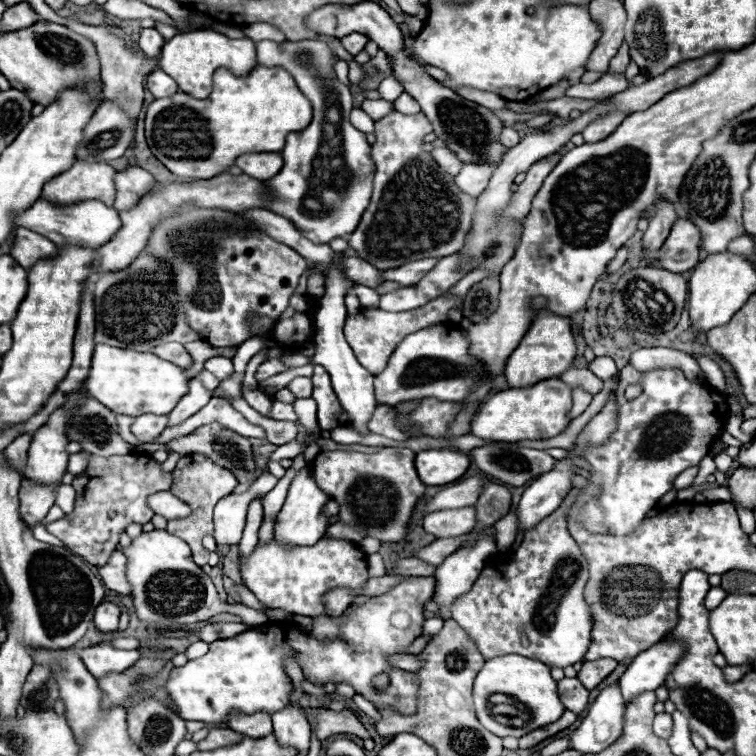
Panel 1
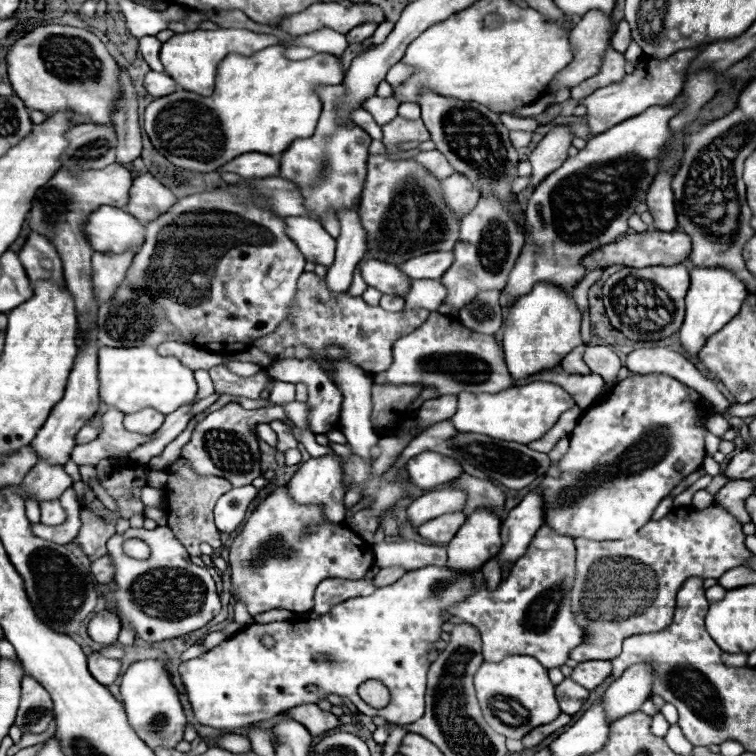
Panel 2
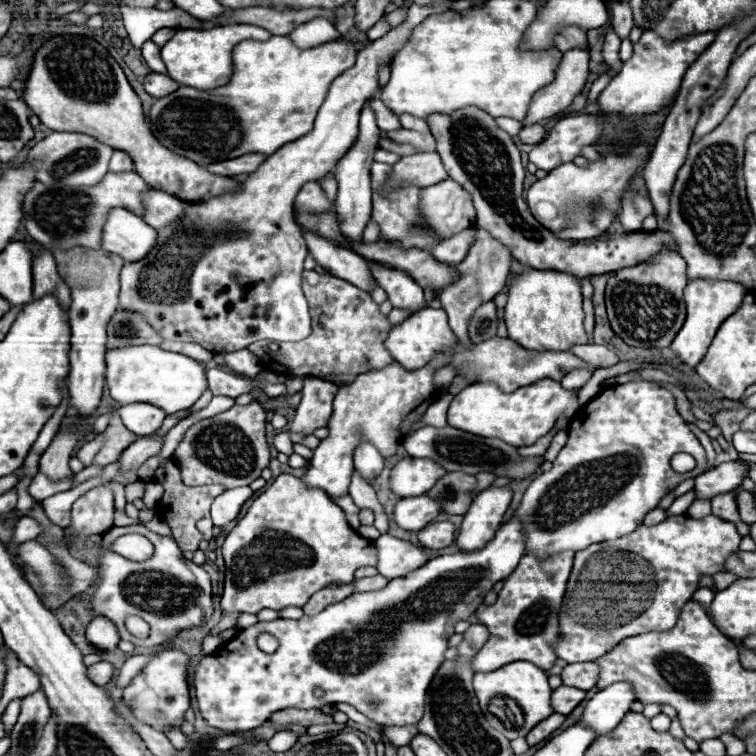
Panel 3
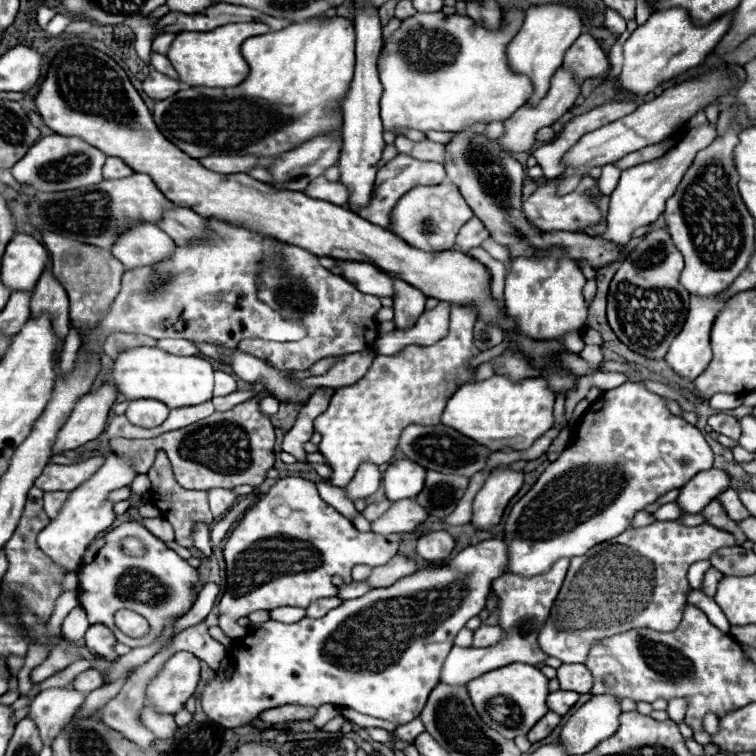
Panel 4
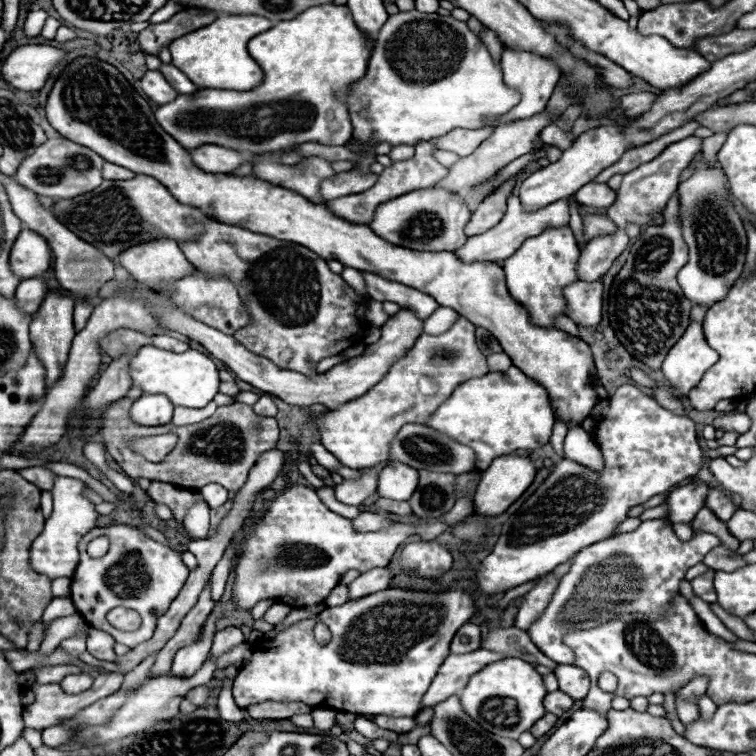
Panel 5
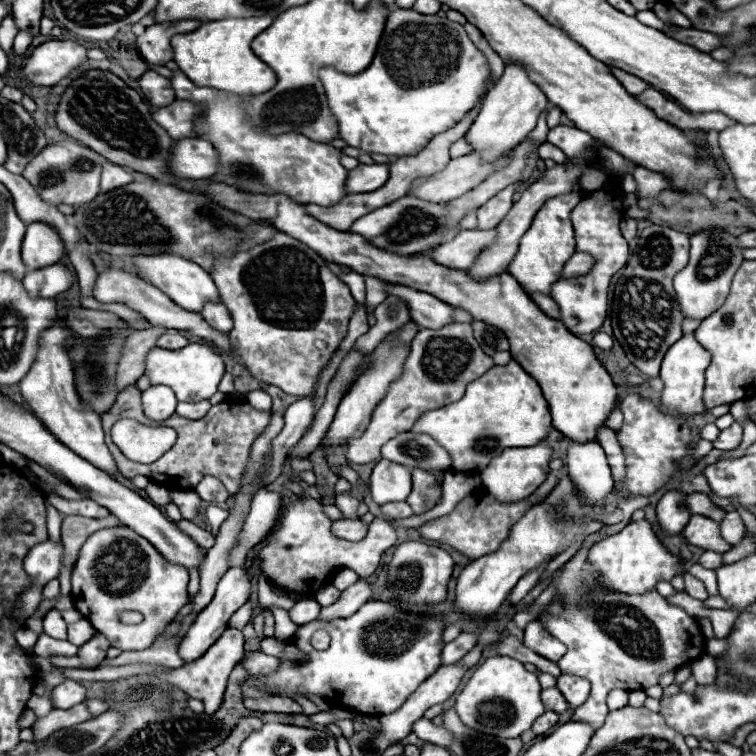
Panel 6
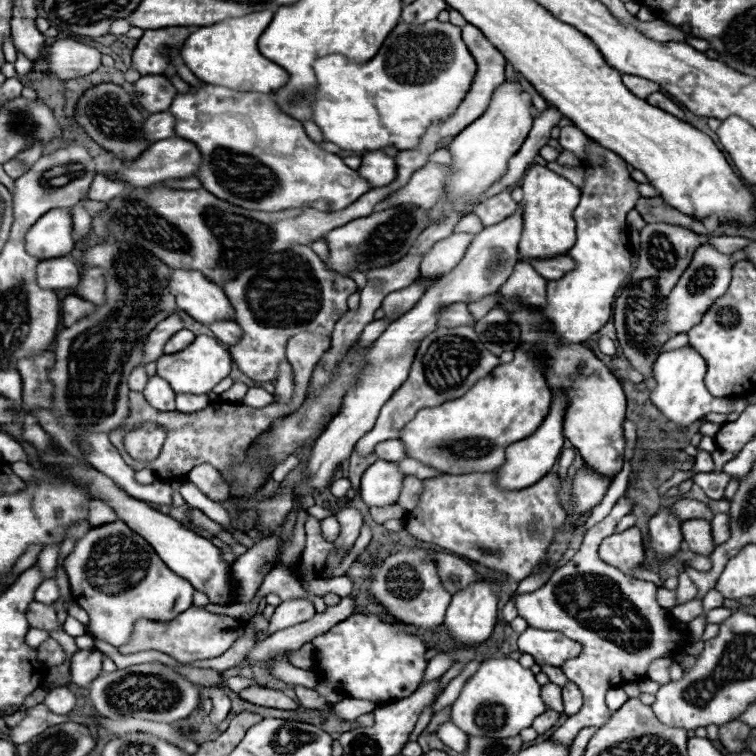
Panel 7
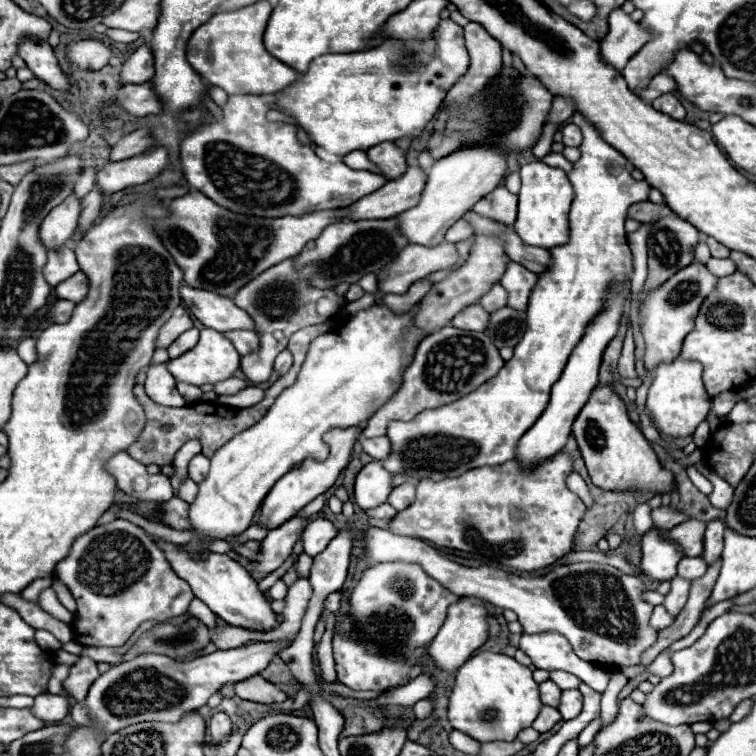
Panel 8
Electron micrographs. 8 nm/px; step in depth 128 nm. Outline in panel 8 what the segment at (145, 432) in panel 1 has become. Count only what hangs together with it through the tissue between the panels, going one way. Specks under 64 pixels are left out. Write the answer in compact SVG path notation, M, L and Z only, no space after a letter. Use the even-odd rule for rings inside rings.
M166 362L150 366L148 378L144 382L146 394L160 406L184 406L184 398L176 390L176 380L168 372Z

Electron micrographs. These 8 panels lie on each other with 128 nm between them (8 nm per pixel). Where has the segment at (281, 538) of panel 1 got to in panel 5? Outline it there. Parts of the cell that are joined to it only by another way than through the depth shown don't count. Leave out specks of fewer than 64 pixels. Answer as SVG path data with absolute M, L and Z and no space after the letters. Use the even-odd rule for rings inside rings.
M460 316L454 322L454 326L440 336L422 334L416 340L416 344L400 360L396 360L396 364L390 366L386 376L376 386L372 386L364 396L350 400L336 410L328 410L324 414L318 414L314 418L314 424L320 432L320 440L322 440L324 448L328 452L332 452L342 462L342 466L354 468L354 470L386 462L388 460L388 444L392 442L392 436L396 436L396 432L400 432L400 428L404 424L426 424L428 416L432 416L432 412L436 412L436 408L456 390L458 384L462 384L470 378L478 378L478 376L488 374L486 356L476 346L474 328L476 326L472 322L468 322L466 318Z

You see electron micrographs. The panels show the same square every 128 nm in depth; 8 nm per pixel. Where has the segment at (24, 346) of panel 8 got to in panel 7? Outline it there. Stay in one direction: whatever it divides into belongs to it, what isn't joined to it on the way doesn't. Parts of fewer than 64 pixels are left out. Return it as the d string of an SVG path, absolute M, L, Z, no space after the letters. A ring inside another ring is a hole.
M52 352L18 362L18 372L22 376L22 400L28 408L52 406L52 384L48 384L48 372L52 370L52 364Z

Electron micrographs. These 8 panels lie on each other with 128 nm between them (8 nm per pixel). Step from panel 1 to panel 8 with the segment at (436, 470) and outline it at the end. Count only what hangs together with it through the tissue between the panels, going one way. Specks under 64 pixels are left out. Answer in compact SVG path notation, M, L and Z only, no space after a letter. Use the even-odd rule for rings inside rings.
M374 460L374 462L366 464L360 470L360 474L356 476L354 498L362 510L376 508L376 506L384 504L394 488L392 474L388 474L388 470L382 466L384 464L380 464L380 460Z

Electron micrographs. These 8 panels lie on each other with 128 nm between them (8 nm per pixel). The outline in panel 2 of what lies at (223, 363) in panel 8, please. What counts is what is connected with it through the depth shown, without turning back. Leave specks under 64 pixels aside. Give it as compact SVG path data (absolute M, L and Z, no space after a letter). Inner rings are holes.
M152 346L140 348L98 348L98 380L100 400L120 412L136 412L140 408L160 408L170 414L196 396L194 372L180 364L174 356L160 356Z

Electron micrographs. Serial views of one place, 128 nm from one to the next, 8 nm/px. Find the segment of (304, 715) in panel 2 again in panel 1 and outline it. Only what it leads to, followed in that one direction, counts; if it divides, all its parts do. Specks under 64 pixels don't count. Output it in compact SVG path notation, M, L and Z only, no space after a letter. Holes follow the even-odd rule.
M318 708L316 712L316 736L320 740L326 740L334 734L354 734L358 738L370 738L370 732L364 728L364 724L350 712L332 712L332 710L322 710Z

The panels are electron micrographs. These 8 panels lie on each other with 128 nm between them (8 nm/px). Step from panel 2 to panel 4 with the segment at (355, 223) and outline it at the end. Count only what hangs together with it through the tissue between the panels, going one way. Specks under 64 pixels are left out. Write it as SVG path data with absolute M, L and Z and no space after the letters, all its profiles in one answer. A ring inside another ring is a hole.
M364 6L356 14L356 70L354 70L354 80L350 82L350 88L342 100L342 112L344 112L344 148L338 160L340 168L340 182L348 188L348 208L364 208L368 200L372 198L372 188L374 188L374 178L376 178L376 164L382 158L382 122L378 114L378 102L382 96L382 84L378 80L378 70L376 62L382 50L382 28L380 28L380 18L378 12L372 6Z

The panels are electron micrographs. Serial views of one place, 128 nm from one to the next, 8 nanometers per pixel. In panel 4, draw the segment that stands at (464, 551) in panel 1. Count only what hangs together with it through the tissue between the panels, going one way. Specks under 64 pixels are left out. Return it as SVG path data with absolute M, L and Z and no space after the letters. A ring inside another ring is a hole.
M510 470L494 472L474 498L474 510L472 510L472 522L470 522L472 528L488 530L496 526L508 502L520 490L522 480L524 480L522 472L510 472Z

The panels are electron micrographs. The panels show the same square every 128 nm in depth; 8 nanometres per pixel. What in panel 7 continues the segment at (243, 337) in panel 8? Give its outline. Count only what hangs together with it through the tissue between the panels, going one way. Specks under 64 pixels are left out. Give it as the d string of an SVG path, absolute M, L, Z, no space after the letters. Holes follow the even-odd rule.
M218 320L218 322L210 324L210 330L212 330L214 336L216 336L222 344L226 344L226 346L236 344L236 340L242 336L240 326L238 326L236 322L232 322L232 320Z

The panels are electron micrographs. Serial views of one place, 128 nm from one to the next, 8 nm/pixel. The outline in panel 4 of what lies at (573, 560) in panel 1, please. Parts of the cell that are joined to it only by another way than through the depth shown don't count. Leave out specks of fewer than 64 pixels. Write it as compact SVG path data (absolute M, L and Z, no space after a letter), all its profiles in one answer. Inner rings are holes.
M558 560L550 572L540 574L540 576L532 576L532 578L522 578L522 576L512 576L512 574L504 574L500 578L496 578L492 584L492 588L498 594L498 626L504 630L504 640L500 640L494 646L486 646L486 648L462 648L453 646L450 653L442 666L442 674L440 674L440 682L444 684L468 684L468 680L474 680L474 676L480 676L484 672L514 664L514 662L524 662L524 664L542 664L548 656L544 656L544 652L540 652L540 646L536 644L536 636L544 624L544 620L548 618L548 612L552 610L552 604L560 592L562 580L566 576L570 560Z

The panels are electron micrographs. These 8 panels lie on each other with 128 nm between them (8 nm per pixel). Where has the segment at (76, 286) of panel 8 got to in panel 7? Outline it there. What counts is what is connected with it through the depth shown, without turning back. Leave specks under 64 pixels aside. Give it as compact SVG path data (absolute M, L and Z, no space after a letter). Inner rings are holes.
M86 268L82 272L78 288L74 290L74 294L92 304L104 304L104 292L106 292L106 280L102 268Z

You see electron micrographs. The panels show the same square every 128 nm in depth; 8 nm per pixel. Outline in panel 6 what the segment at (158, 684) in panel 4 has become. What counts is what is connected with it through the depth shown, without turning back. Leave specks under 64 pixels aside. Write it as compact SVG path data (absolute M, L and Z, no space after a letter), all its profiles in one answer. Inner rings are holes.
M246 566L230 568L230 570L222 576L222 580L220 580L220 584L218 584L218 590L216 590L216 594L214 594L214 600L196 616L194 624L190 626L190 630L186 632L184 640L182 640L180 646L178 646L180 658L182 658L186 664L190 664L192 660L198 660L200 656L204 656L204 652L208 652L208 648L220 638L220 634L228 628L230 616L232 616L242 604L246 604L246 600L248 600L248 596L250 596L250 588L252 588L252 582L250 582L250 576L248 576Z

